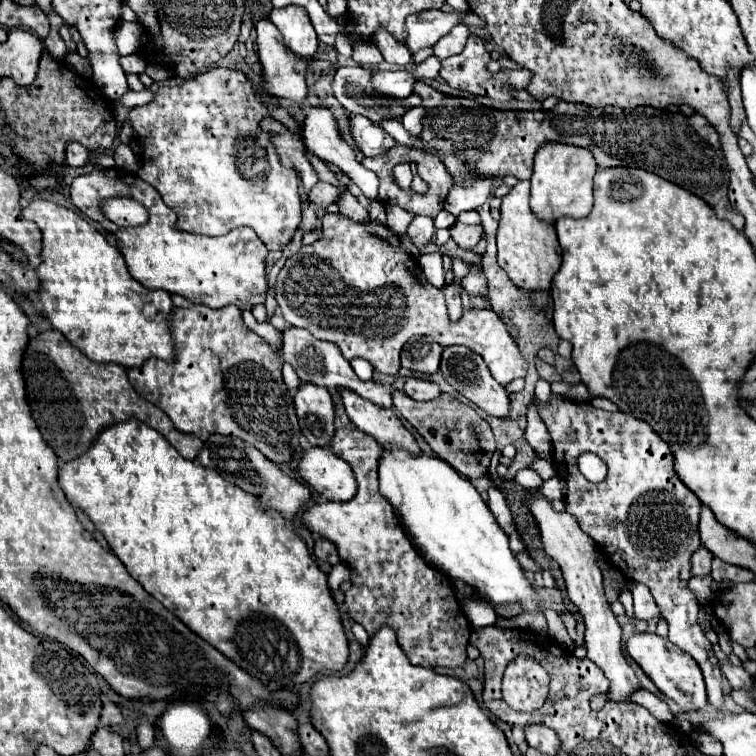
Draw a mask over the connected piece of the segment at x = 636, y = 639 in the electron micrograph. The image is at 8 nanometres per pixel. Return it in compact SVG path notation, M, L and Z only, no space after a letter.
M635 634L627 640L627 652L629 656L641 666L641 670L651 678L651 682L663 692L667 698L679 704L681 714L675 716L675 724L683 728L687 734L693 730L693 724L685 718L685 712L695 712L701 710L707 704L707 692L705 692L705 682L699 664L683 650L675 648L669 638L661 638L657 634Z

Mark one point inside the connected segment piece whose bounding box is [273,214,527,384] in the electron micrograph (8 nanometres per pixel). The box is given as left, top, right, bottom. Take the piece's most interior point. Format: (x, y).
(330, 288)

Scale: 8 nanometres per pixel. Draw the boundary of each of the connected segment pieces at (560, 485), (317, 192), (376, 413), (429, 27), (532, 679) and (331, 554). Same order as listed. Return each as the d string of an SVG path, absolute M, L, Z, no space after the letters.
M557 478L557 484L543 484L543 486L541 486L541 492L543 492L547 498L555 500L555 498L563 498L565 488L567 488L565 482L563 482L561 478Z
M317 182L309 190L309 202L317 204L321 208L327 208L329 204L337 202L337 196L339 196L339 190L333 184L325 184L325 182Z
M337 388L337 392L341 394L343 406L345 406L351 422L355 422L355 426L359 426L359 430L371 434L381 446L395 442L401 448L411 450L415 454L421 452L417 442L413 440L411 432L399 422L399 418L395 416L393 410L383 410L347 388Z
M427 10L421 14L413 14L407 18L405 28L409 32L405 46L411 54L415 54L421 48L433 46L453 30L453 26L465 24L469 28L485 28L485 20L479 18L475 12L443 12L443 10Z
M517 656L503 676L503 700L513 710L531 712L543 706L549 694L549 674L531 656Z
M317 536L317 538L315 538L313 554L315 554L319 560L323 560L323 562L329 562L331 566L335 566L335 564L339 562L335 546L331 546L331 542L327 542L327 540L325 540L325 538L321 538L321 536Z

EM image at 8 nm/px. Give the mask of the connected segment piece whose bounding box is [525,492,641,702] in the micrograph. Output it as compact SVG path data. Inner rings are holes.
M529 492L529 496L525 498L525 504L527 504L529 512L533 514L533 518L539 526L541 542L543 542L547 556L551 556L563 572L569 600L579 608L583 620L585 620L585 626L587 626L587 630L585 630L587 658L591 662L595 662L603 670L605 678L611 682L611 690L607 692L607 696L615 702L629 700L629 696L635 690L639 690L641 684L639 684L633 668L629 666L629 662L623 656L621 626L619 626L619 622L617 622L615 614L611 612L611 606L605 598L603 574L598 565L603 559L602 554L598 552L596 543L579 528L575 518L567 512L553 510L551 502L545 496Z

